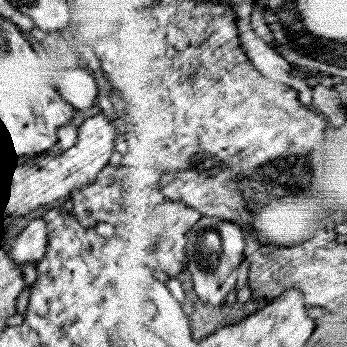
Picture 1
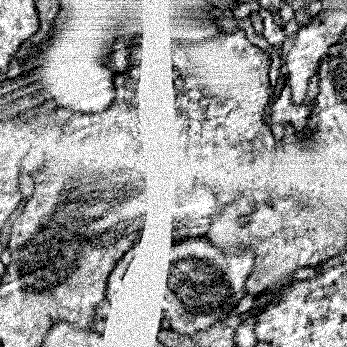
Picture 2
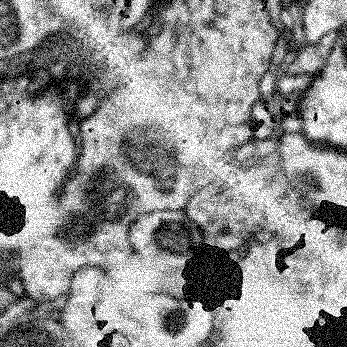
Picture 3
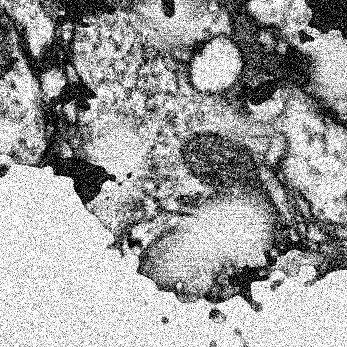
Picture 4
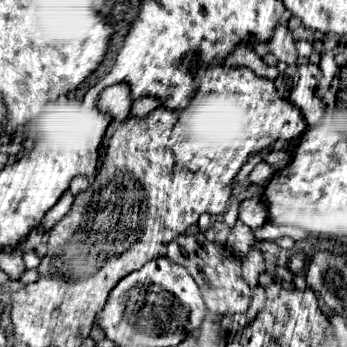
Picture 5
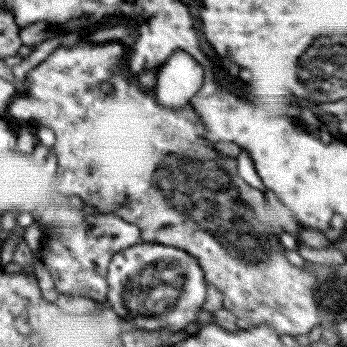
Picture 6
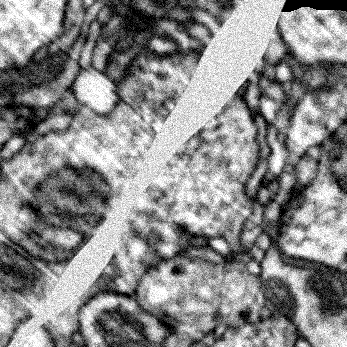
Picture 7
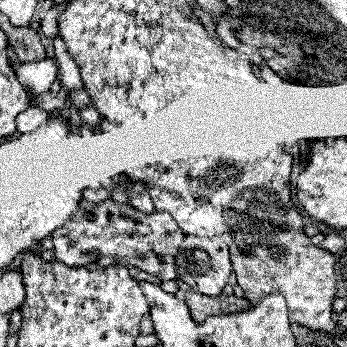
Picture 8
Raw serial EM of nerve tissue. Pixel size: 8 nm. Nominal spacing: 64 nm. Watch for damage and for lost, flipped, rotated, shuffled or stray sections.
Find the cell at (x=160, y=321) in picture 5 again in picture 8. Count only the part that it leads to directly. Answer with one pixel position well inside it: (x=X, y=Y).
(x=202, y=264)

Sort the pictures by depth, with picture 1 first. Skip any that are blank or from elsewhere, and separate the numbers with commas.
1, 8, 3, 7, 2, 4, 6, 5

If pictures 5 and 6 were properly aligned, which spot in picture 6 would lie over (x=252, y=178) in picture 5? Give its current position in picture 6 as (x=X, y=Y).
(x=43, y=160)

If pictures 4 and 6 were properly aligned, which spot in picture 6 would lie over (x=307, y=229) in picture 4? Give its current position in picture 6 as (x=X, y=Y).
(x=296, y=242)

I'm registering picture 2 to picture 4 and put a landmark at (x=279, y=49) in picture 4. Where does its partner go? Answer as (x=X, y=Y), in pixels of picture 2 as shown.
(x=14, y=81)

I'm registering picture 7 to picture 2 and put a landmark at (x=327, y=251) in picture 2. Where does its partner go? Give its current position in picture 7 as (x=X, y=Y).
(x=243, y=316)

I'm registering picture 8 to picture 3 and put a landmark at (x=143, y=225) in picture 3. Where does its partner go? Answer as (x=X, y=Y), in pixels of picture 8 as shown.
(x=218, y=248)

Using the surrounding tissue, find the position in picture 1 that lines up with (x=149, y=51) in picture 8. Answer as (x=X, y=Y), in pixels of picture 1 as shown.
(x=180, y=103)

